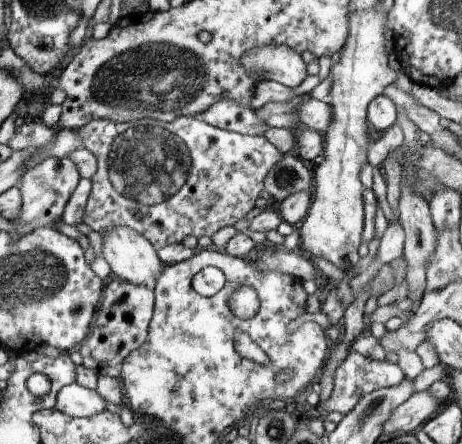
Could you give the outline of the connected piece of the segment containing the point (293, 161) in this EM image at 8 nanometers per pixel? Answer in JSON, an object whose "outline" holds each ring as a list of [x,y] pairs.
{"outline":[[[293,150],[284,153],[282,159],[266,173],[264,189],[270,193],[274,205],[296,191],[312,191],[313,173],[302,161]]]}

